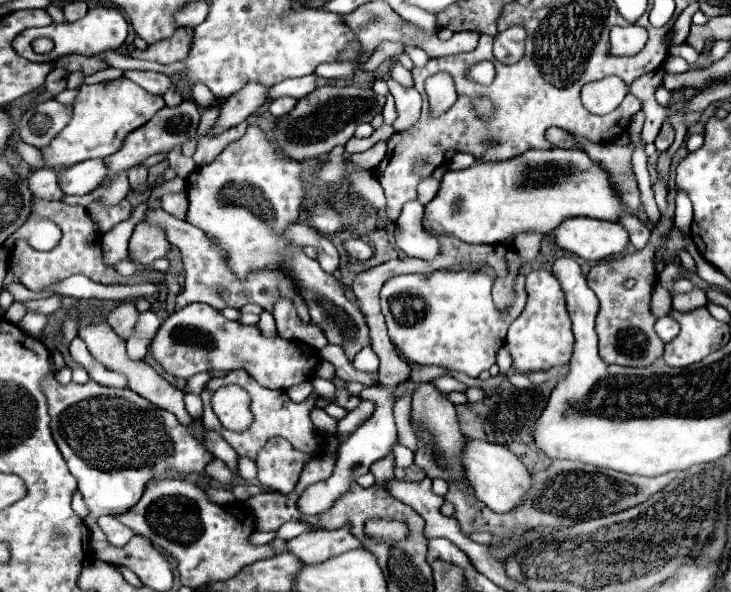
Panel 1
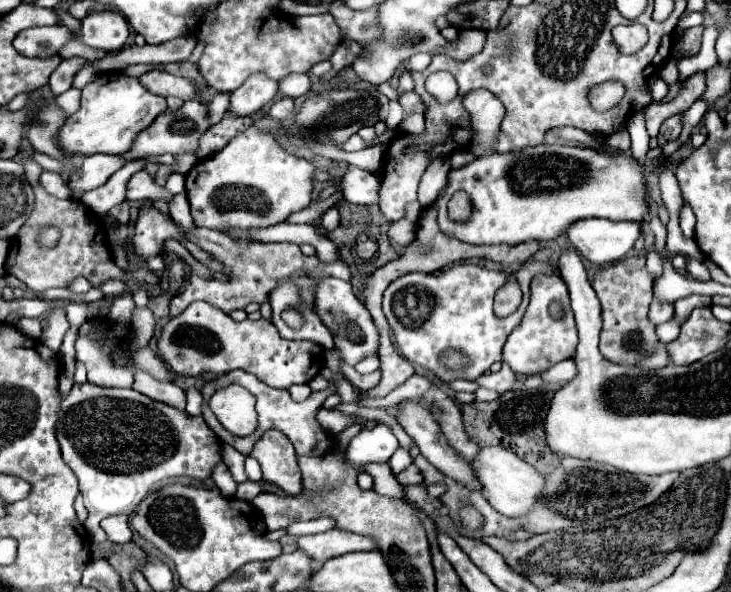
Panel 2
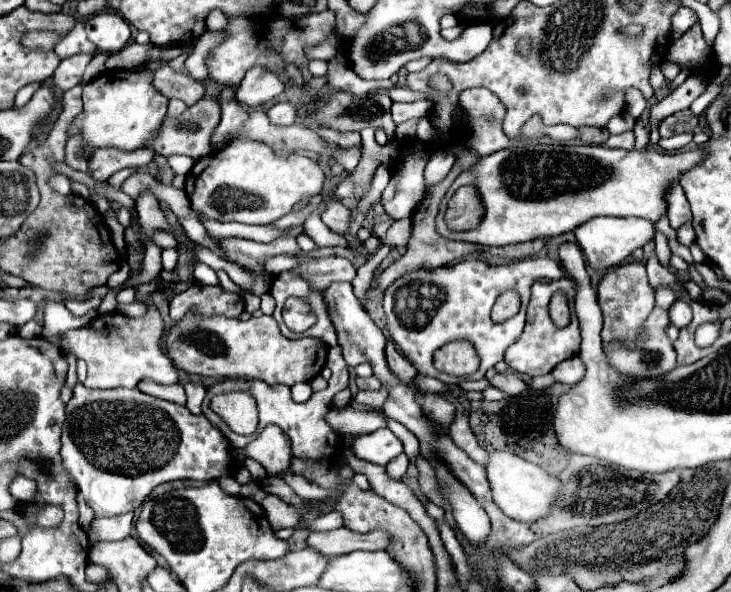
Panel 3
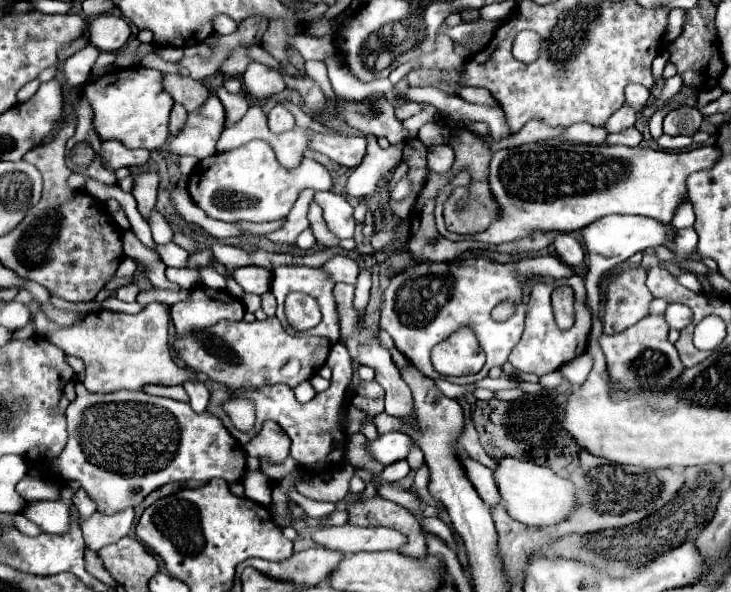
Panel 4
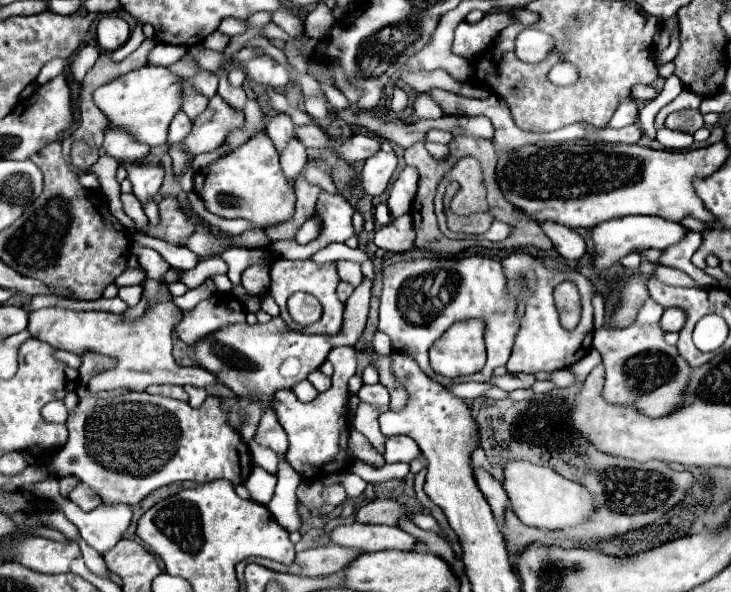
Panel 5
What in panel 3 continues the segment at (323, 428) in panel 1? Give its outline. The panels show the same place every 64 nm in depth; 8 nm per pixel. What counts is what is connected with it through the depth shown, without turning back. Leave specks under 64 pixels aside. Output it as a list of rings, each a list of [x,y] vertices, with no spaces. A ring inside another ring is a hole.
[[[346,406],[346,408],[334,408],[332,412],[328,412],[328,424],[332,424],[332,428],[338,434],[362,436],[368,432],[386,428],[386,416],[368,412],[368,410],[354,410],[352,406]]]

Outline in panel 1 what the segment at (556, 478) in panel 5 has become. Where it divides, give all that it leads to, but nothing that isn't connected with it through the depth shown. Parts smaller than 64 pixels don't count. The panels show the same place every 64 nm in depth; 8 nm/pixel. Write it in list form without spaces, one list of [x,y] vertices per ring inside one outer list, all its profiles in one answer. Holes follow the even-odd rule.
[[[468,440],[462,452],[462,468],[464,476],[476,490],[476,496],[494,512],[512,512],[514,508],[518,508],[532,486],[532,476],[526,466],[500,444]]]

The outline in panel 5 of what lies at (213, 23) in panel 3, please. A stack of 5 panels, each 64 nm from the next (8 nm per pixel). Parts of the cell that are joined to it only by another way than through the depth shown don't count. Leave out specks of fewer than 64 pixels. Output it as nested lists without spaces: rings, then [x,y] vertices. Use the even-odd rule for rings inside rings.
[[[224,18],[220,22],[218,30],[222,34],[228,34],[228,36],[238,36],[238,34],[244,34],[248,30],[248,22],[246,20],[238,20],[238,18]]]

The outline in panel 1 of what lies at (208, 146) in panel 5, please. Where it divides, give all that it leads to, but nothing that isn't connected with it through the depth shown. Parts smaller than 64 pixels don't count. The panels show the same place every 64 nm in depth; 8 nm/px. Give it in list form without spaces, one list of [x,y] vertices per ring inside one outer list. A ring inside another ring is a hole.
[[[184,100],[176,108],[168,108],[168,106],[162,108],[148,124],[144,124],[144,128],[138,128],[136,132],[132,132],[132,136],[128,136],[128,140],[124,140],[124,148],[120,152],[106,158],[108,164],[112,164],[112,176],[108,176],[108,180],[104,180],[104,184],[108,184],[120,170],[128,170],[132,166],[138,166],[148,156],[154,156],[160,152],[170,152],[172,148],[182,146],[186,140],[196,136],[198,124],[200,124],[200,108],[192,100]]]

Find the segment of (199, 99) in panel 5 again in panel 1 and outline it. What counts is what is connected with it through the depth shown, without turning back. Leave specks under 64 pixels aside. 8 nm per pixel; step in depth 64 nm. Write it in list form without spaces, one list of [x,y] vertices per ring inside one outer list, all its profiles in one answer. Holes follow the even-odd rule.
[[[128,70],[124,72],[124,76],[128,76],[132,82],[136,82],[138,86],[142,86],[144,90],[152,92],[152,94],[166,94],[168,90],[174,88],[174,80],[166,74],[158,74],[158,72],[142,72],[142,70]]]

